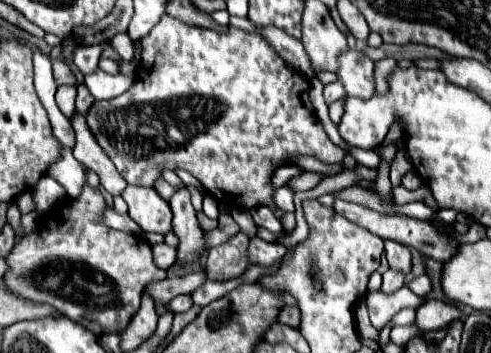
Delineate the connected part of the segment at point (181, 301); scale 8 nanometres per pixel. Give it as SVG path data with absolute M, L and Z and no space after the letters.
M189 294L175 296L175 298L169 302L169 308L171 308L173 312L187 312L191 306L193 306L193 300L191 300Z

